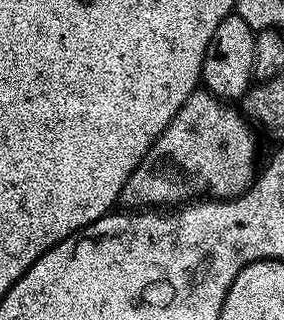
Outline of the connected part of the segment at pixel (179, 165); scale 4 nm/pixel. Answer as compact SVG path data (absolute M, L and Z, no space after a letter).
M205 89L194 91L124 185L121 202L130 209L154 209L195 197L235 199L256 178L257 138L255 128L237 106Z

